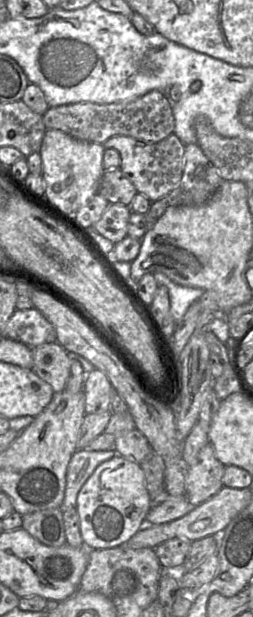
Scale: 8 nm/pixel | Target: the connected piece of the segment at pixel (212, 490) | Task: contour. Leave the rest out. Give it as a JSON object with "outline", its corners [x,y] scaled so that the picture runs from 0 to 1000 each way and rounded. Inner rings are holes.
{"outline":[[[830,718],[783,736],[779,750],[735,759],[731,804],[771,822],[822,812],[881,786],[889,755],[854,742]]]}

